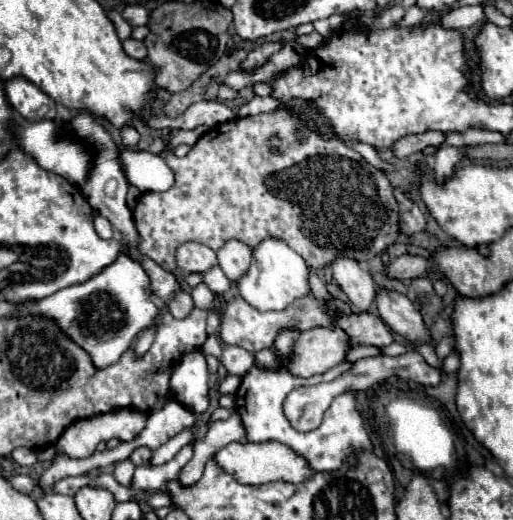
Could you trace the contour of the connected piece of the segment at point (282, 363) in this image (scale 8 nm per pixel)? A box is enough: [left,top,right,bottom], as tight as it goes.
[253,327,351,377]

